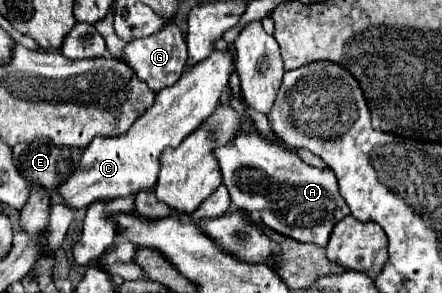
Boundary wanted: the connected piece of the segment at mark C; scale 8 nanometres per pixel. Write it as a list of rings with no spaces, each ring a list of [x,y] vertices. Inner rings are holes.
[[[231,51],[227,53],[211,53],[201,65],[193,69],[185,69],[177,85],[163,89],[155,97],[155,105],[145,111],[133,127],[121,137],[95,137],[91,145],[83,151],[81,163],[75,169],[73,177],[61,185],[59,195],[65,205],[73,209],[89,207],[93,201],[109,201],[115,197],[125,197],[137,191],[151,189],[157,181],[159,173],[159,157],[165,147],[177,147],[191,131],[199,127],[205,117],[213,113],[219,103],[221,91],[229,83],[233,67]]]

